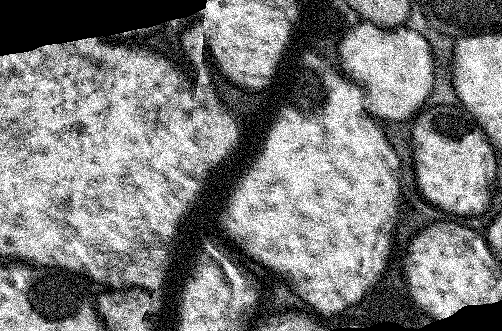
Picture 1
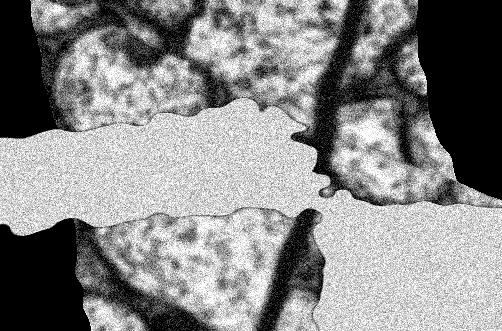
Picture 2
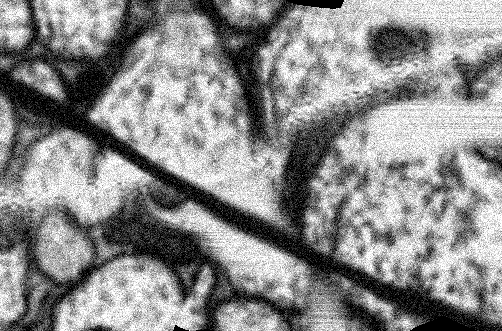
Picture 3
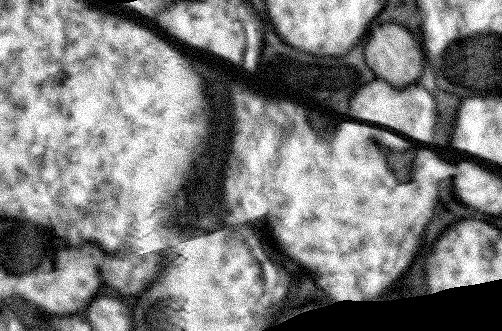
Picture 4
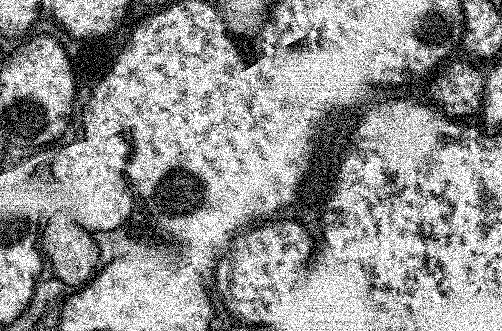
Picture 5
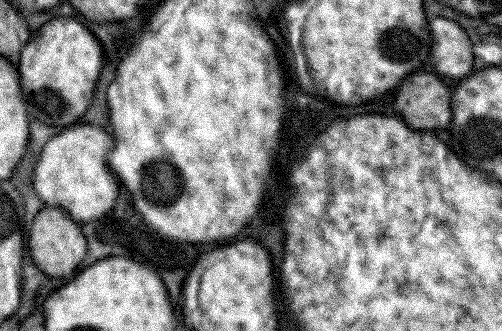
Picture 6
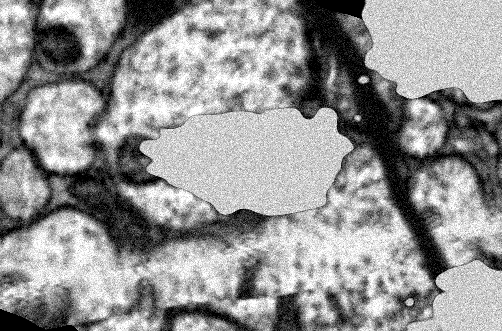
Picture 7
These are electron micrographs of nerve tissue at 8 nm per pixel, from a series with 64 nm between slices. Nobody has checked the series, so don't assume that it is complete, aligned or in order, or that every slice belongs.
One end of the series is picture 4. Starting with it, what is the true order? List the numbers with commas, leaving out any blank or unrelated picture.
4, 1, 6, 3, 7, 2, 5

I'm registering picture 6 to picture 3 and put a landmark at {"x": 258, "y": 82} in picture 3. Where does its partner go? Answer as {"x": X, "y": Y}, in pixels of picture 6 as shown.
{"x": 289, "y": 41}

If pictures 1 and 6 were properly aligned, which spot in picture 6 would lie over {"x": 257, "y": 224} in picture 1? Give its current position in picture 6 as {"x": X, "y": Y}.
{"x": 249, "y": 67}

